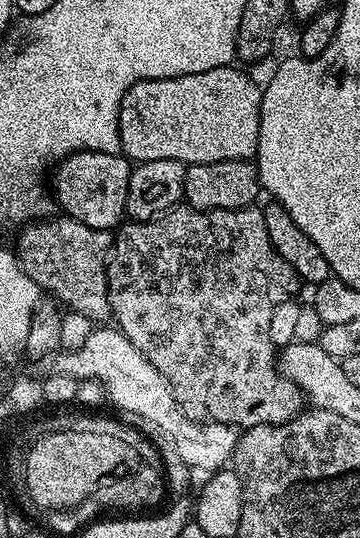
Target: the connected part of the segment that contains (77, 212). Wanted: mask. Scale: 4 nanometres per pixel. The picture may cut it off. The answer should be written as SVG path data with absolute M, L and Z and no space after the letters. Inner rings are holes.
M84 151L74 153L71 157L64 157L57 162L52 184L52 197L62 208L61 212L74 221L84 223L93 229L117 230L126 217L126 204L128 203L128 179L130 178L131 162L121 152L101 153L100 151Z

